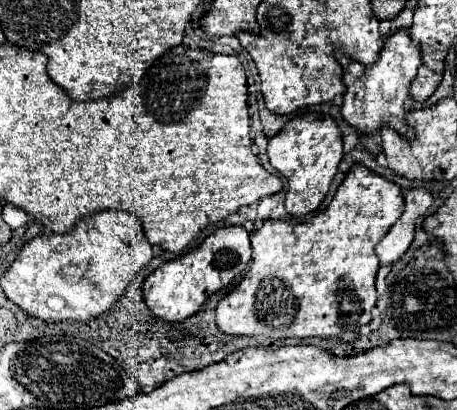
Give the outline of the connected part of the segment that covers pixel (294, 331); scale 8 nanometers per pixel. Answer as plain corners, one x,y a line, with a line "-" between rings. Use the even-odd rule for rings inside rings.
353,166
335,198
311,222
287,224
265,220
251,234
253,258
235,290
217,304
217,328
231,336
265,336
265,338
339,338
353,344
361,326
371,322
371,310
377,304
375,276
379,270
373,248
385,238
389,228
403,214
403,194
397,184
369,172
365,166

